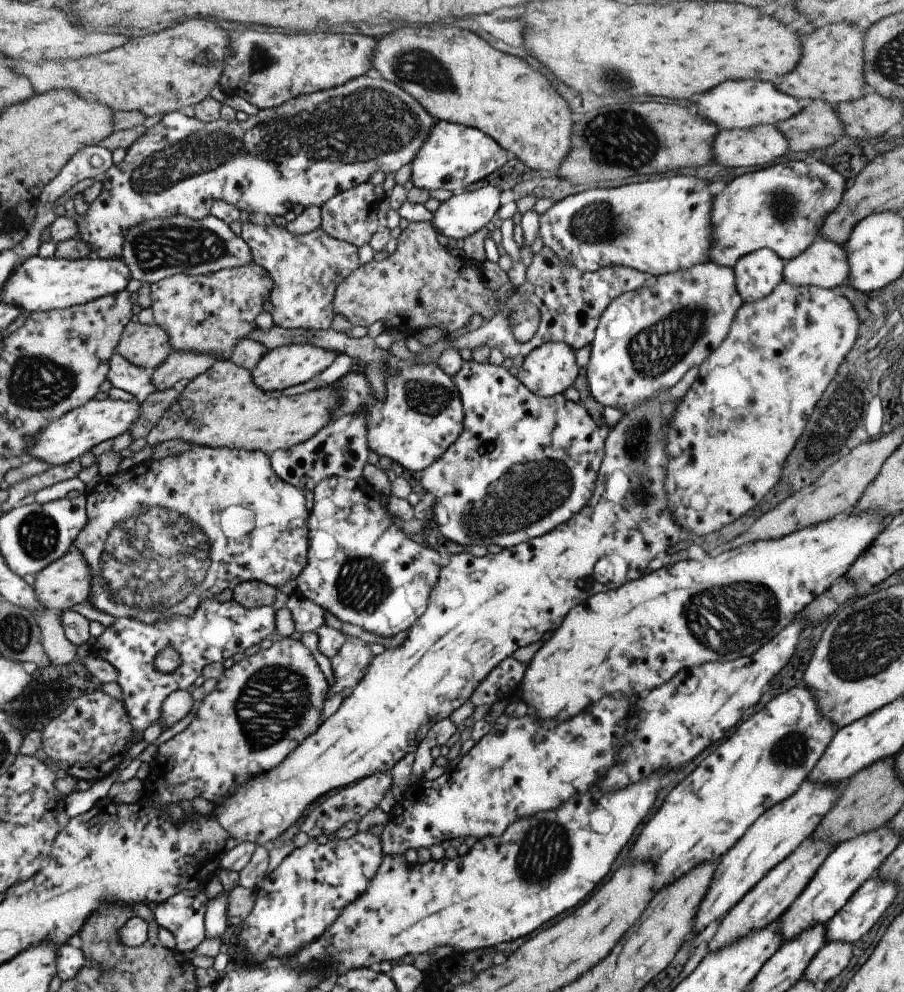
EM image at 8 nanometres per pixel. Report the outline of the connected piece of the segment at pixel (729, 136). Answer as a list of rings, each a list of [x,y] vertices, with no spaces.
[[[760,124],[745,130],[721,130],[712,144],[713,163],[720,168],[766,166],[784,156],[787,149],[788,140],[775,125]]]

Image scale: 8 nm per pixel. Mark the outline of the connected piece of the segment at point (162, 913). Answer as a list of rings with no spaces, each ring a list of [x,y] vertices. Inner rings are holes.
[[[202,888],[198,894],[182,890],[154,910],[154,919],[174,936],[175,950],[194,951],[205,940],[204,916],[209,898]]]

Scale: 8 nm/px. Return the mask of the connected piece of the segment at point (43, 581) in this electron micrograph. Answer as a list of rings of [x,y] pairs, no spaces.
[[[72,547],[71,550],[62,556],[59,560],[52,562],[47,568],[35,575],[34,592],[38,602],[44,608],[54,611],[55,613],[65,612],[72,606],[82,604],[82,602],[90,600],[90,590],[92,590],[92,574],[90,574],[90,566],[84,560],[82,552]]]

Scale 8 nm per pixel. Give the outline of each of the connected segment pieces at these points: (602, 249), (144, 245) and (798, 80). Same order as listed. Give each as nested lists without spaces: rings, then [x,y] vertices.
[[[692,176],[658,178],[648,182],[626,184],[620,188],[594,188],[555,202],[548,212],[540,215],[539,238],[556,256],[576,266],[580,272],[595,272],[606,266],[624,266],[647,276],[660,276],[688,270],[696,264],[710,261],[712,248],[712,202],[710,182]]]
[[[178,214],[144,220],[138,226],[126,230],[120,256],[130,268],[132,279],[149,283],[180,273],[202,276],[253,263],[246,242],[236,236],[222,220],[211,215],[201,220]]]
[[[848,22],[828,24],[820,29],[815,29],[812,34],[806,34],[802,44],[802,54],[796,68],[788,72],[778,83],[778,90],[796,99],[810,98],[810,100],[824,100],[833,106],[844,102],[857,100],[871,91],[864,80],[864,34],[867,30],[860,30]]]

